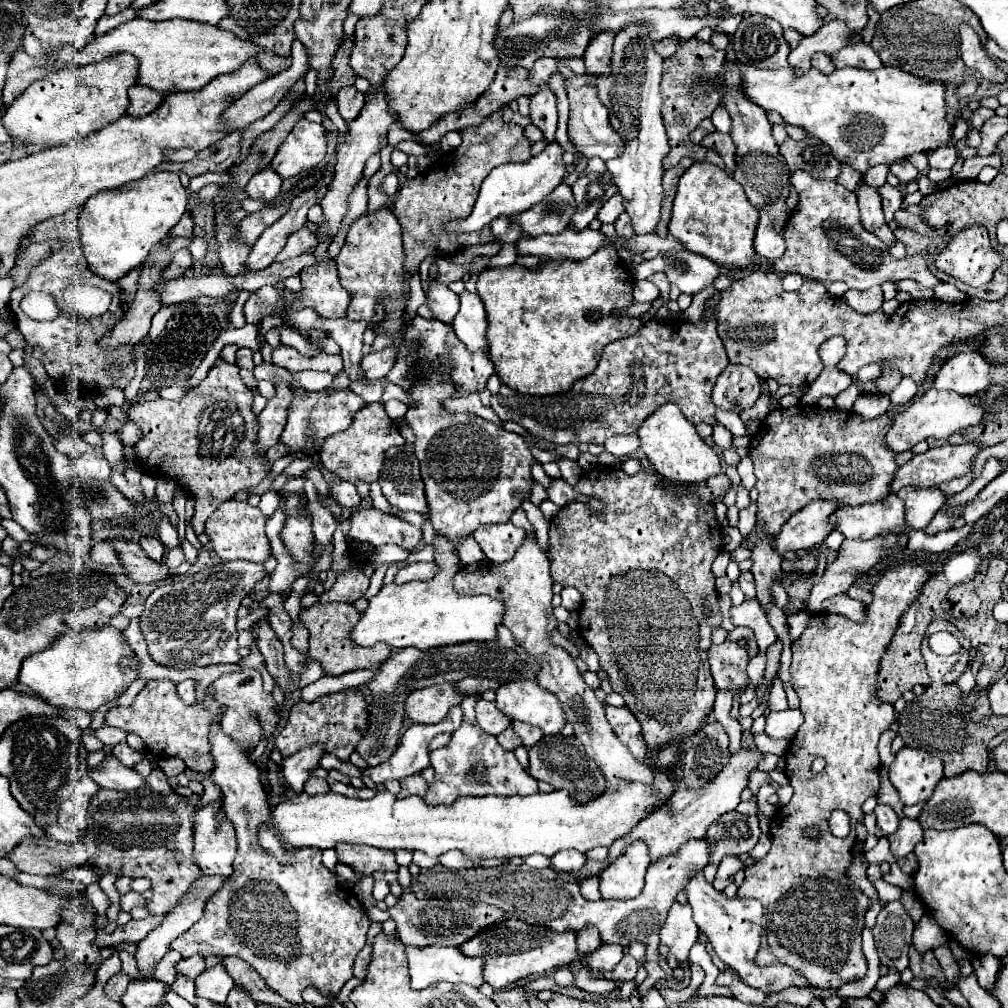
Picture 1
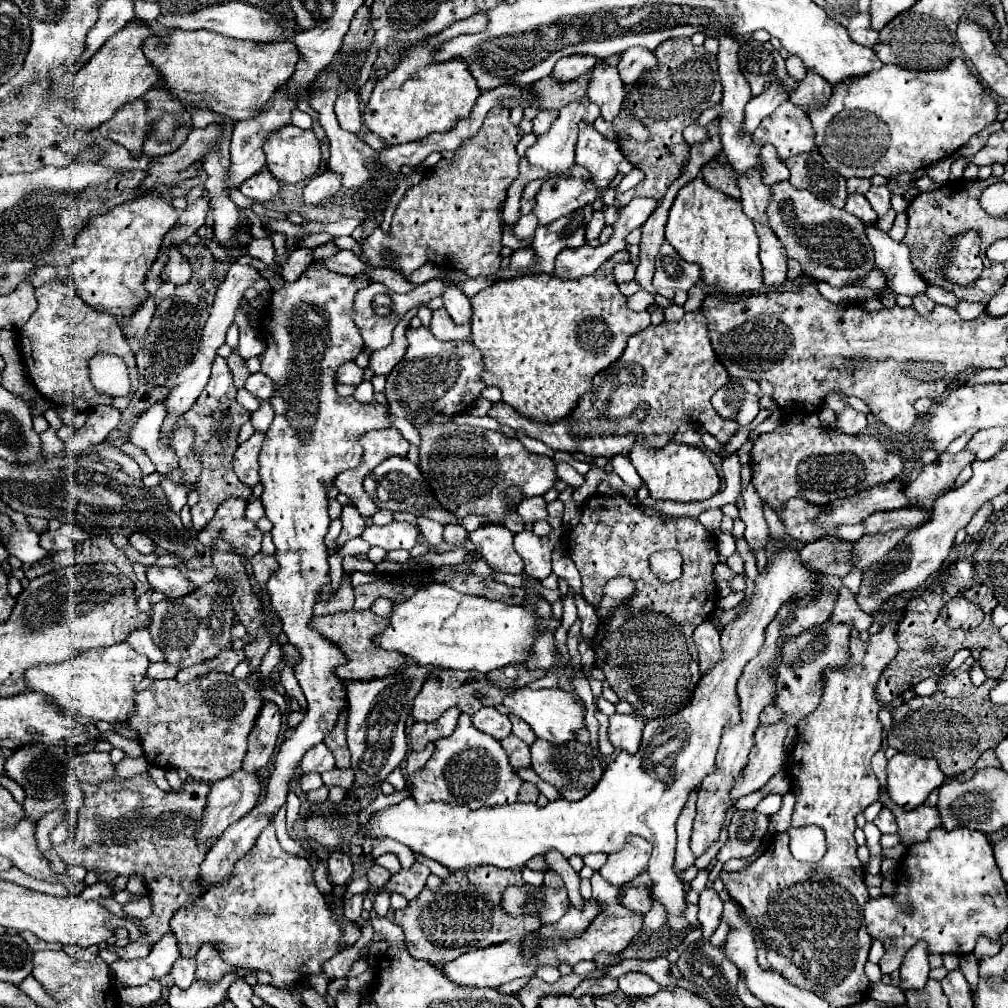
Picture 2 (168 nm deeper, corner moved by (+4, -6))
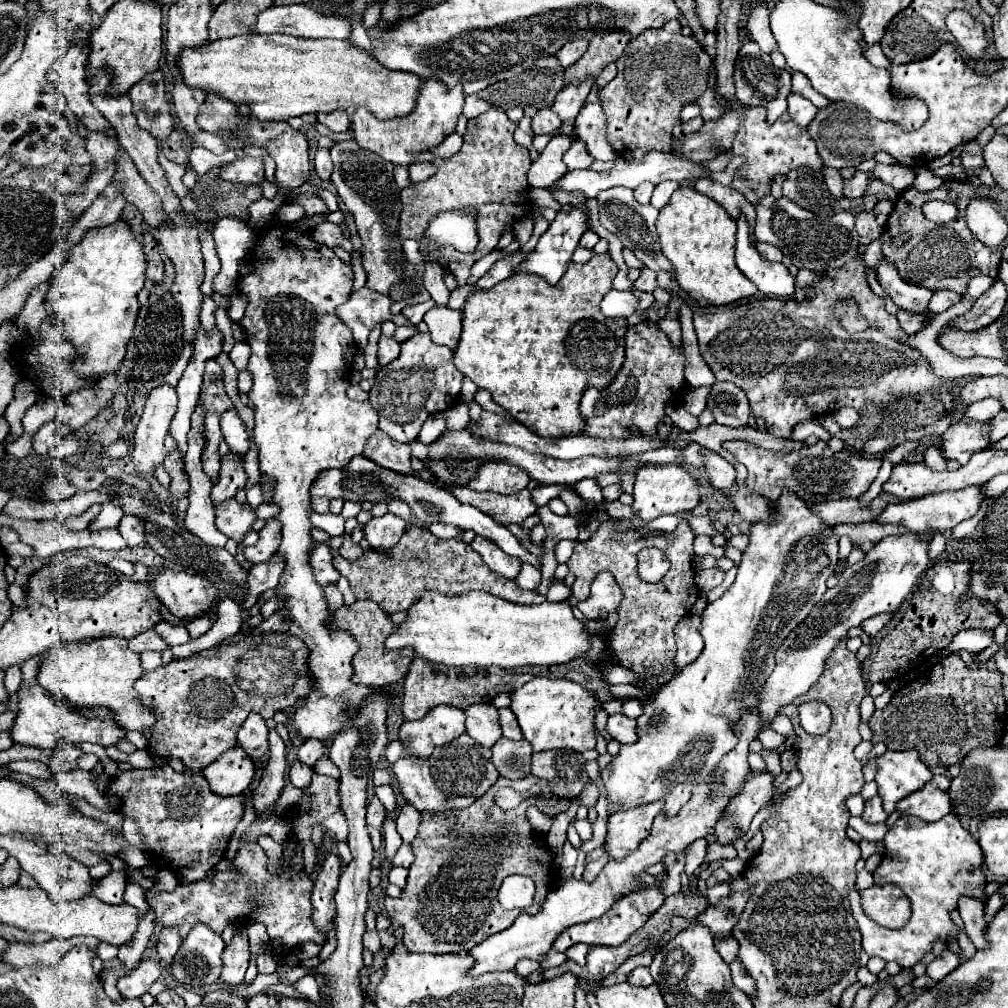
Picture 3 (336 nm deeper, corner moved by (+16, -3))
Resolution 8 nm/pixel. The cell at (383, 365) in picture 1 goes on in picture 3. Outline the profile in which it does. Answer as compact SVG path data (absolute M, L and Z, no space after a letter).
M382 335L378 341L378 363L388 365L398 357L398 353L400 353L400 343L394 337Z

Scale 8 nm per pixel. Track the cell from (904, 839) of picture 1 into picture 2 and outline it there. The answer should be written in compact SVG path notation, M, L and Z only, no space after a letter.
M880 789L879 801L886 807L892 808L896 822L898 822L898 834L902 836L902 844L908 848L910 844L922 842L928 838L928 832L936 826L940 826L940 812L936 806L922 804L914 810L902 810L888 797L885 791Z

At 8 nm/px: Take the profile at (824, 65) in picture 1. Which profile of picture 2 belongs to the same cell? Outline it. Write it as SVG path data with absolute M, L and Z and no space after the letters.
M806 74L806 80L798 84L796 92L790 96L790 102L798 106L824 106L832 96L832 86L816 74Z

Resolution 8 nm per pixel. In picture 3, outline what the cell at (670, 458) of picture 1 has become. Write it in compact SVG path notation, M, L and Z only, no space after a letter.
M676 463L640 467L636 473L632 497L634 497L632 509L642 521L652 521L652 519L656 519L660 515L668 515L668 513L690 511L700 501L700 479L694 469L686 469Z

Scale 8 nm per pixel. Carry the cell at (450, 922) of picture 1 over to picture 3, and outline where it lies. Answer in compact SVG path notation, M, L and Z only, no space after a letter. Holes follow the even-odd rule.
M534 775L520 781L508 781L500 777L484 797L478 797L468 809L444 811L444 813L422 813L422 823L416 839L412 841L414 863L410 867L408 883L402 889L400 899L386 899L386 915L392 923L404 929L404 947L412 953L466 953L486 937L508 929L520 909L506 911L498 901L498 889L508 875L528 875L536 883L540 901L524 909L534 915L546 893L554 887L554 855L540 845L538 837L532 835L532 827L526 821L526 809L536 805L540 811L556 817L566 811L568 805L558 801L550 791L550 785ZM532 785L540 785L542 793L528 797L516 809L502 811L494 803L494 795L500 787L514 787L516 791L528 791Z

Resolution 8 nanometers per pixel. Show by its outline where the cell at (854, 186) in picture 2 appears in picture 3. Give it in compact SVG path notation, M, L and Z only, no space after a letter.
M824 167L824 169L822 169L822 175L824 175L824 181L826 181L830 193L832 193L834 197L844 197L844 193L842 193L842 189L844 189L844 179L842 179L842 175L840 175L838 169L826 169L826 167Z

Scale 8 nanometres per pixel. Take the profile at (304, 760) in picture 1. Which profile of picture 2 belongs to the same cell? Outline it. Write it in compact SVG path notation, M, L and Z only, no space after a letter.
M316 744L314 748L310 748L308 754L304 754L304 758L300 762L300 774L306 774L306 772L322 774L332 768L334 768L334 756L326 748L326 744Z

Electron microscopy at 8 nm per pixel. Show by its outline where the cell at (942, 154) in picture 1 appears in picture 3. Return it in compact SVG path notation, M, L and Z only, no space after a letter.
M922 169L918 175L916 175L916 181L914 181L914 187L918 191L932 191L936 187L940 187L944 183L942 177L934 175L930 169Z

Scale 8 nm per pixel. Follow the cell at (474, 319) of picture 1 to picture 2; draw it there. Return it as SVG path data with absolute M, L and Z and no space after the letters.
M448 286L442 292L442 300L444 300L444 308L452 316L452 320L456 320L456 324L470 322L470 318L472 318L472 306L470 306L470 300L466 298L466 294L460 288Z

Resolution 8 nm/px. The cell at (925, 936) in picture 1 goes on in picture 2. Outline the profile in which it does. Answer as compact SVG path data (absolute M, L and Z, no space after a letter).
M920 942L914 950L908 952L908 956L904 958L904 964L900 966L900 990L908 992L912 988L924 988L924 984L928 982L928 952L924 942Z

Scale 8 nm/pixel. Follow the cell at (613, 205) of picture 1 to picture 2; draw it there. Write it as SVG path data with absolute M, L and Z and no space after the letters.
M594 211L591 221L586 225L586 240L598 238L605 224L605 218L602 211Z

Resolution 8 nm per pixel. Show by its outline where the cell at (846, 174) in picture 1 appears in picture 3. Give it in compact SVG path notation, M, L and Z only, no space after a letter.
M874 209L860 211L854 217L856 217L856 231L860 235L860 243L862 245L868 245L872 239L876 239L882 233L882 227L876 223Z

